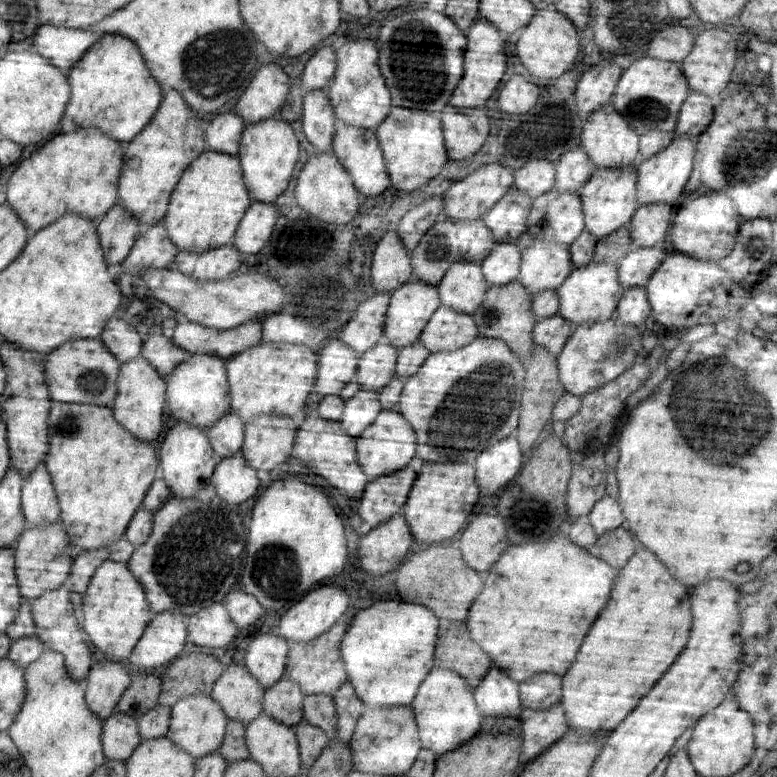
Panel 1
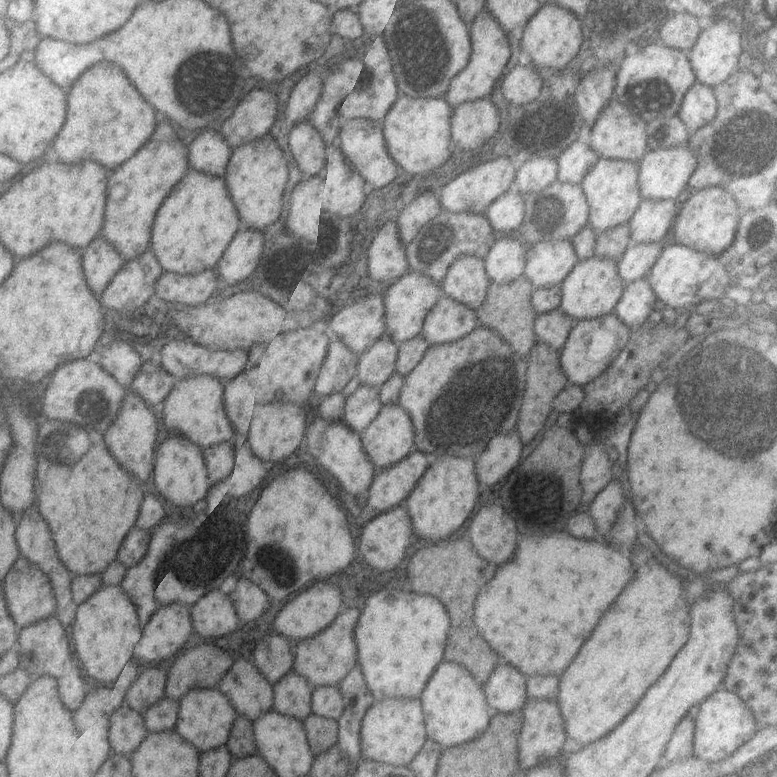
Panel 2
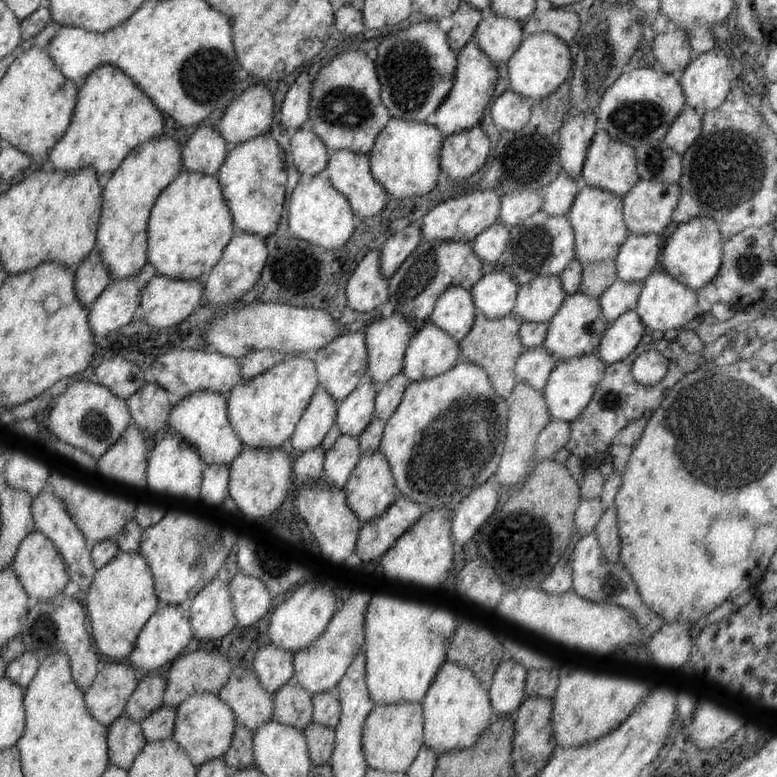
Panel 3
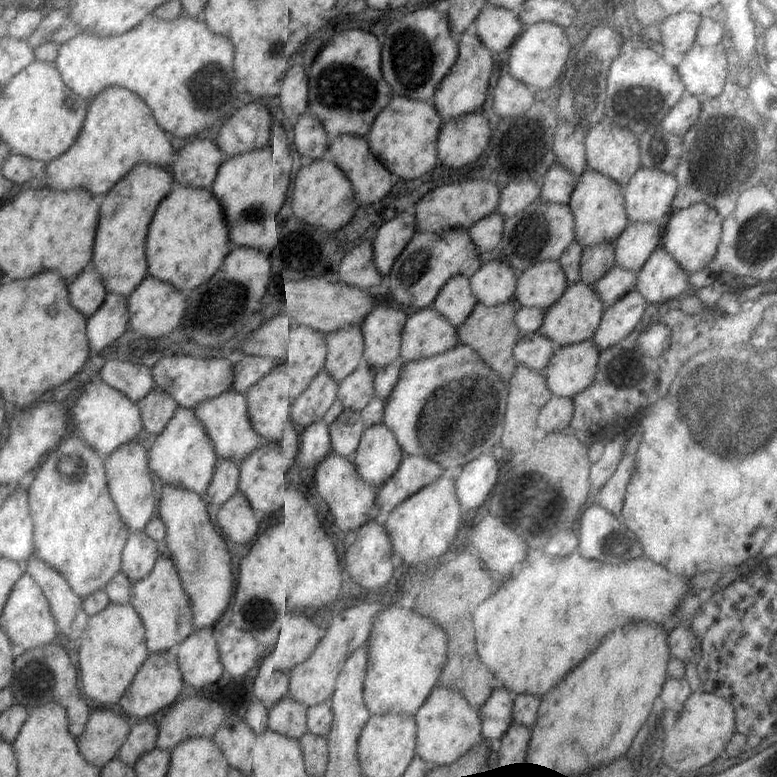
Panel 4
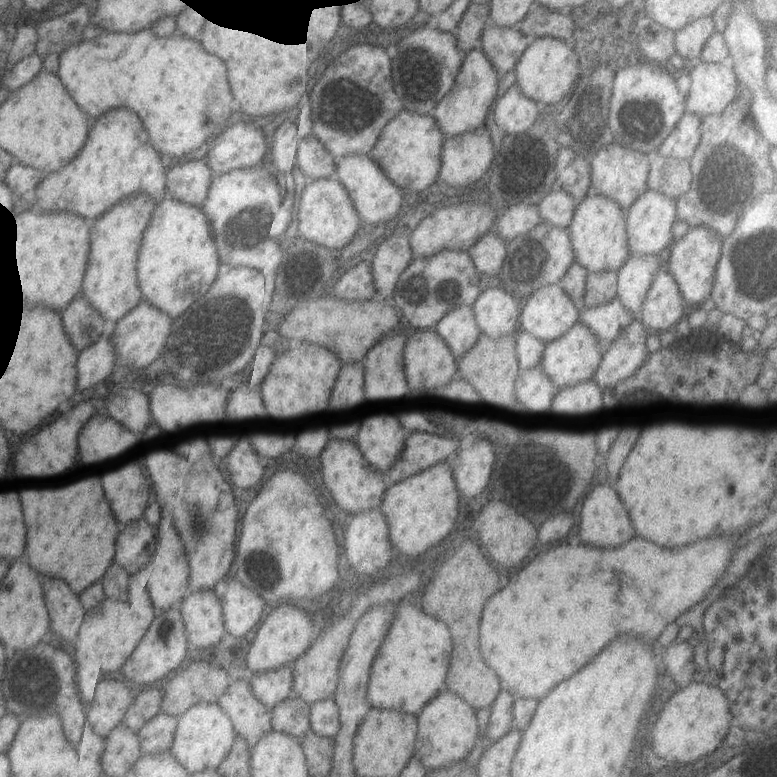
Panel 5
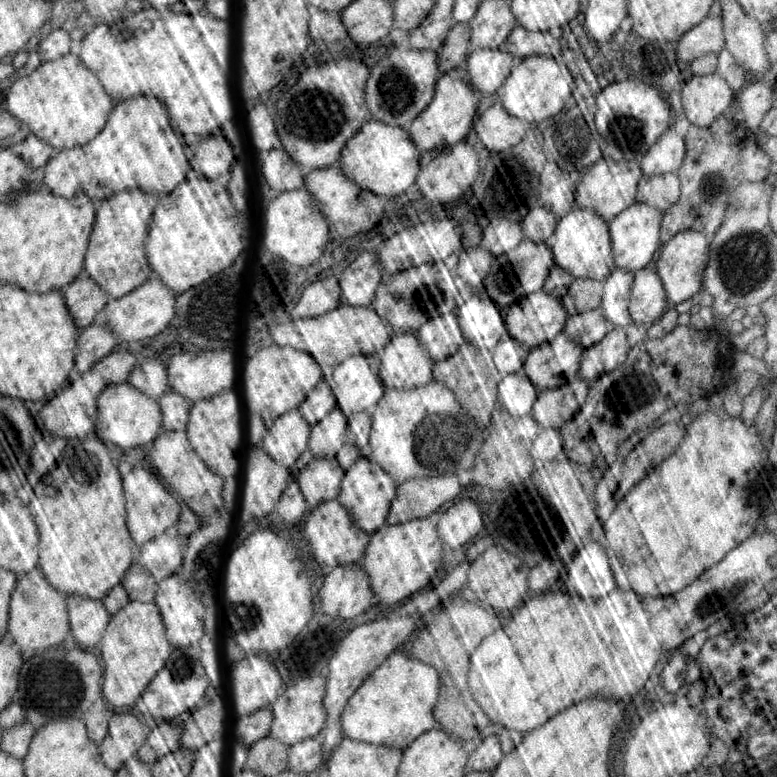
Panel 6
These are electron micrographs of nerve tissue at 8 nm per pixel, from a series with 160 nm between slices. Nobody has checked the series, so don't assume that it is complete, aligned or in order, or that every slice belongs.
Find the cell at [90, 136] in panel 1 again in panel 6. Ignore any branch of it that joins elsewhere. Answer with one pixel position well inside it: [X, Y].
[38, 242]

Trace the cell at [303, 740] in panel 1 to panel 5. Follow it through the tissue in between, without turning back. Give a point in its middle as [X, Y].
[319, 751]

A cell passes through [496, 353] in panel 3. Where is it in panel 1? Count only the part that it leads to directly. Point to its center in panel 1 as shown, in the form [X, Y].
[506, 313]

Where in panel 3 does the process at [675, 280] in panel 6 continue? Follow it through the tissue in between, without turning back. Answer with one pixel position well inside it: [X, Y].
[693, 255]

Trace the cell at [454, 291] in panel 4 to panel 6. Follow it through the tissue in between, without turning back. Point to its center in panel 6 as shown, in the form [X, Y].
[441, 336]

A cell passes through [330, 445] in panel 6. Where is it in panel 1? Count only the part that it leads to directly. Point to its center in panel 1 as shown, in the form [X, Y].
[376, 369]

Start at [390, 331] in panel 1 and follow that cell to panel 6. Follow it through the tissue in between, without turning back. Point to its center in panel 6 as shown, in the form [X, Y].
[356, 382]

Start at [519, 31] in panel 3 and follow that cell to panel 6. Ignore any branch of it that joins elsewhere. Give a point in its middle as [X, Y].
[487, 68]

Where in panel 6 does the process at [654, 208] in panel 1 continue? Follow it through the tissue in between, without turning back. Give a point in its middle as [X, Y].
[617, 287]

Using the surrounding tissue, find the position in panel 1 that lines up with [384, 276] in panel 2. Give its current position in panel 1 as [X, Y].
[377, 292]

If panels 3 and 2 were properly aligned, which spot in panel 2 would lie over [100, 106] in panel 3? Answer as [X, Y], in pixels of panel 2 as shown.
[95, 115]

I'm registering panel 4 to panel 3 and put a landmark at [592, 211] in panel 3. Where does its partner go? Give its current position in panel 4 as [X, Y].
[595, 187]

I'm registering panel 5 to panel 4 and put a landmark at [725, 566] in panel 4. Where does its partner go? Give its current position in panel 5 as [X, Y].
[727, 543]

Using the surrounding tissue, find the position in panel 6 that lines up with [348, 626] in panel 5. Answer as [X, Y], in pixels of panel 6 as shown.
[329, 660]

